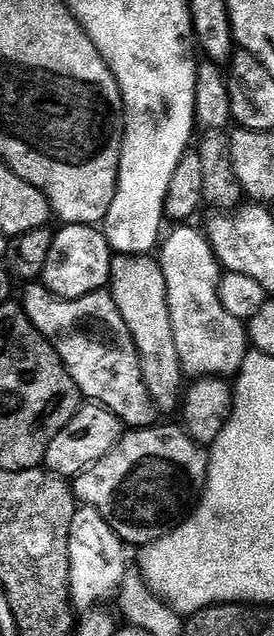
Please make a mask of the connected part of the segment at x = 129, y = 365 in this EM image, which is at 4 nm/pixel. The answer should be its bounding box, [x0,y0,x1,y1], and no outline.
[22,283,158,430]

